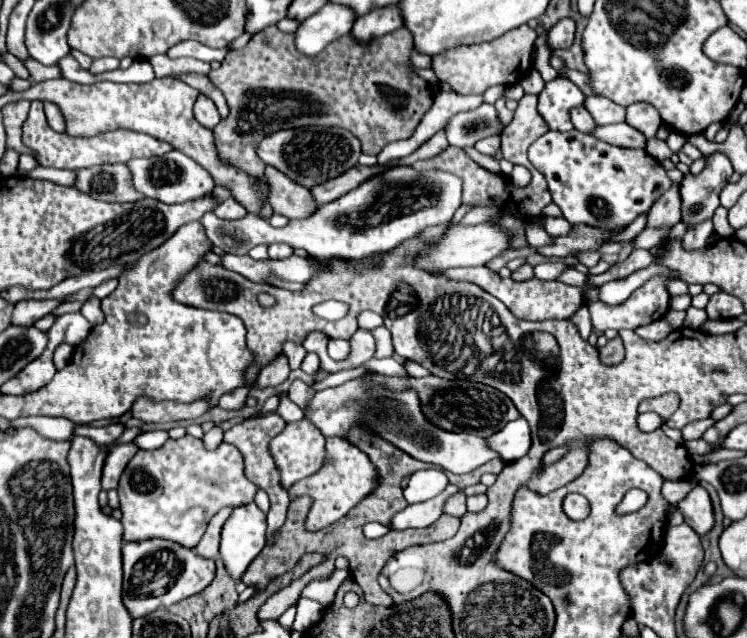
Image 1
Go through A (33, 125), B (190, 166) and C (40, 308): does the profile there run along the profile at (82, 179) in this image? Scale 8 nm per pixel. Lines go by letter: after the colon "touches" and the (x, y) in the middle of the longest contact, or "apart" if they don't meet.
A: touches (100, 164)
B: touches (131, 181)
C: apart

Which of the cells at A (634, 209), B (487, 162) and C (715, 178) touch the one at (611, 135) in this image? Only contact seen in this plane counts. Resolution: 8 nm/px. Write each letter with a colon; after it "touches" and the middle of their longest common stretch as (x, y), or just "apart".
A: touches (614, 144)
B: apart
C: apart

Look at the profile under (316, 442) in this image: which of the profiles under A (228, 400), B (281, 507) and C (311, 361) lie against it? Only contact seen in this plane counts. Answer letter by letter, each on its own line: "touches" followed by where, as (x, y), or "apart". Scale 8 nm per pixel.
A: apart
B: touches (274, 459)
C: apart

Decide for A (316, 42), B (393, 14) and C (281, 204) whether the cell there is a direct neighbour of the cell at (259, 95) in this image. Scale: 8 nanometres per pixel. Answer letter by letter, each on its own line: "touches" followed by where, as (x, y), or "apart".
A: touches (320, 51)
B: touches (375, 37)
C: touches (264, 172)

